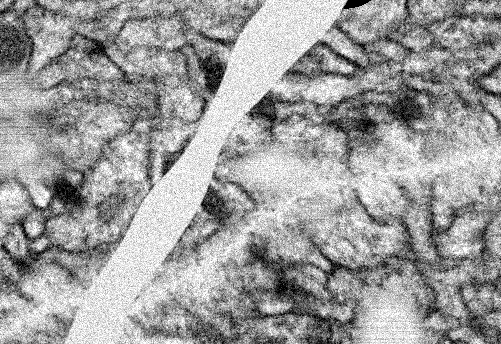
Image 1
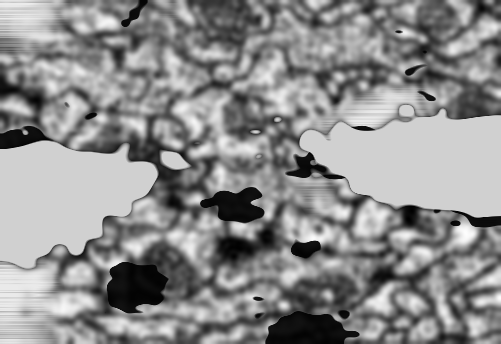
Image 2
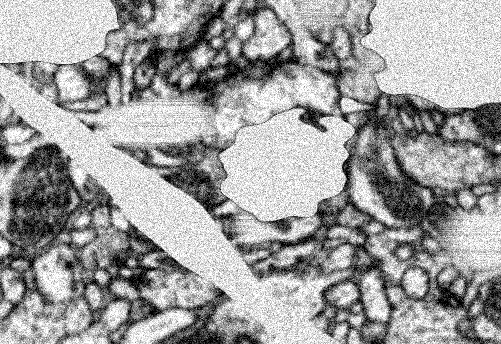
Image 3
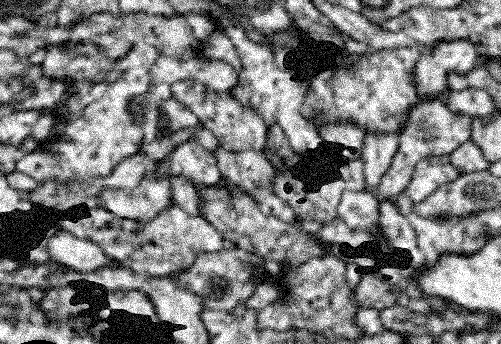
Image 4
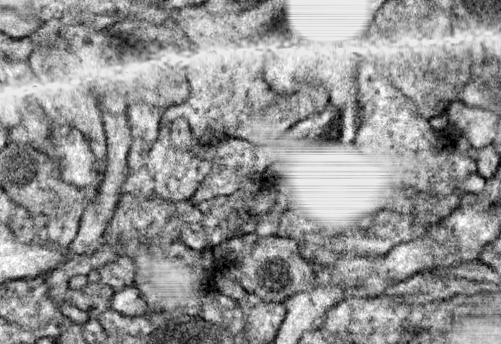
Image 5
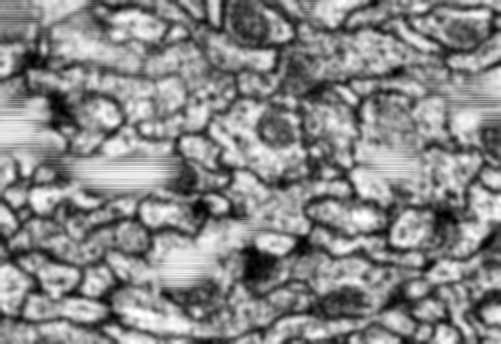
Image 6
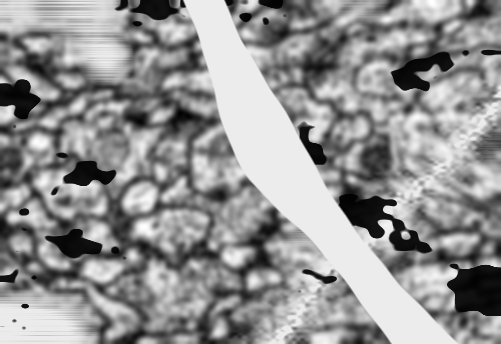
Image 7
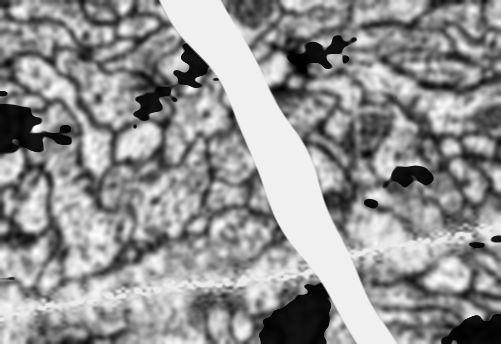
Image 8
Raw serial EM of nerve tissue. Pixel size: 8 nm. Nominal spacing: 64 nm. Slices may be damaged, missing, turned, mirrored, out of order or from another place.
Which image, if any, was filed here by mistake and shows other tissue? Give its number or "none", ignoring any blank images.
3

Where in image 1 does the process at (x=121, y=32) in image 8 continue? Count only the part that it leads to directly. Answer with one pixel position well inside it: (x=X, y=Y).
(x=386, y=50)

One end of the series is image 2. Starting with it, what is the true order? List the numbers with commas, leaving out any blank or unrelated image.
2, 6, 7, 1, 5, 4, 8

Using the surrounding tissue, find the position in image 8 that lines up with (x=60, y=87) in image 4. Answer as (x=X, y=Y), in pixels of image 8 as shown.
(x=450, y=108)

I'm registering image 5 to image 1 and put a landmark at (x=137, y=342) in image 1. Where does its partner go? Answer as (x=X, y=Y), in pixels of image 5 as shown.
(x=397, y=263)

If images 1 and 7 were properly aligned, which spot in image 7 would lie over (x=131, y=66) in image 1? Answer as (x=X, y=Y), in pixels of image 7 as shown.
(x=443, y=29)

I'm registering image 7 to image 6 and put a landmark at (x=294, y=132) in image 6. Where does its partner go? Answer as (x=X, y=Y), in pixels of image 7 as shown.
(x=207, y=153)

